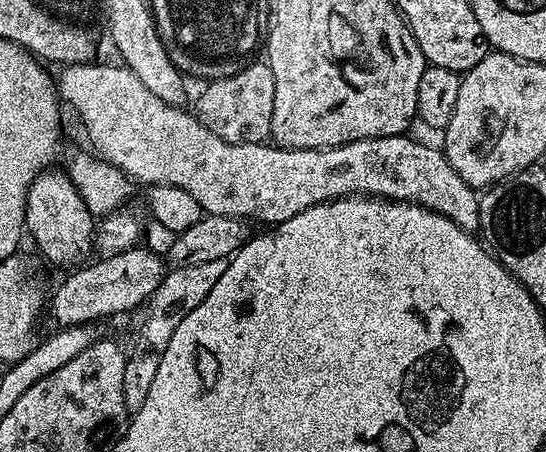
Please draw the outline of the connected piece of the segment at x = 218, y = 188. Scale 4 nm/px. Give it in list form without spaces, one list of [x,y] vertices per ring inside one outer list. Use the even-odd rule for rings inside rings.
[[[92,62],[89,64],[71,64],[66,65],[60,72],[61,76],[57,78],[57,91],[60,96],[60,101],[67,105],[77,114],[85,134],[93,146],[92,151],[99,156],[100,159],[107,160],[111,164],[121,169],[127,176],[130,176],[134,181],[145,182],[144,185],[154,186],[156,184],[171,185],[174,188],[185,190],[198,204],[203,208],[204,213],[213,215],[223,215],[225,217],[237,217],[242,220],[250,220],[249,218],[257,218],[268,224],[276,224],[281,221],[288,221],[289,218],[296,217],[297,214],[303,213],[307,209],[311,209],[315,205],[326,204],[331,200],[346,199],[348,196],[368,195],[372,198],[396,200],[399,203],[411,203],[421,205],[423,208],[429,209],[431,212],[441,213],[442,216],[449,218],[455,225],[461,226],[467,232],[474,233],[480,229],[480,206],[479,196],[476,189],[469,186],[467,182],[455,170],[452,164],[448,161],[446,153],[442,149],[423,144],[417,140],[409,138],[408,135],[402,136],[382,136],[375,139],[361,139],[357,142],[342,144],[340,147],[324,148],[324,149],[307,149],[307,148],[281,148],[275,144],[257,144],[243,143],[235,144],[225,142],[217,137],[203,123],[201,123],[196,115],[186,109],[177,107],[174,104],[161,101],[157,94],[152,94],[141,80],[126,68],[126,65],[116,64],[99,64],[100,62]]]

